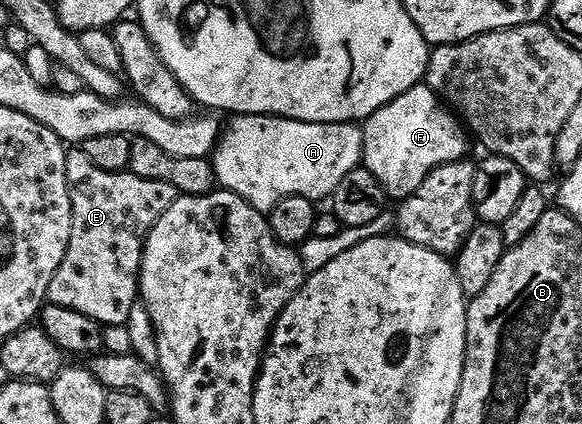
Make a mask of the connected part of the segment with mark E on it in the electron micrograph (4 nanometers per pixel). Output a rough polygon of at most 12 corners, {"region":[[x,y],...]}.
{"region":[[67,152],[72,235],[49,304],[104,327],[140,301],[180,194]]}

